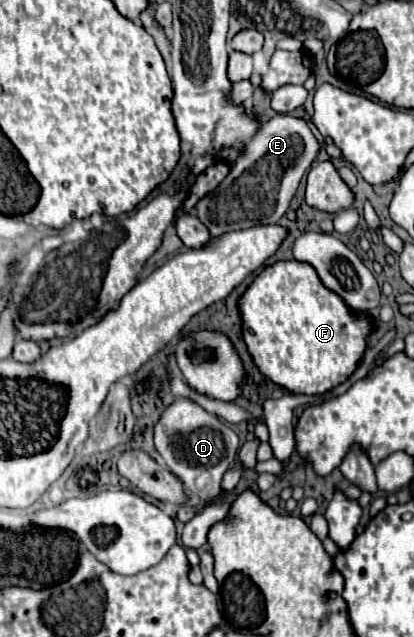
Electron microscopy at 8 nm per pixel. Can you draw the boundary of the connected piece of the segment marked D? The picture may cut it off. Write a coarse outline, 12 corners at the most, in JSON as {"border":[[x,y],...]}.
{"border":[[179,397],[155,423],[171,473],[205,501],[221,493],[239,437]]}

